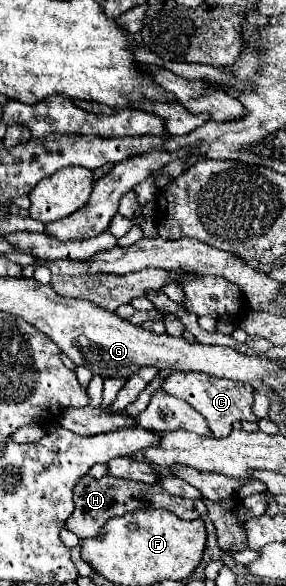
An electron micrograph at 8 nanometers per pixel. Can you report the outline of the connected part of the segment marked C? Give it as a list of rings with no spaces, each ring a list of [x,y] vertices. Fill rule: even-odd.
[[[175,372],[165,378],[163,390],[167,390],[167,394],[173,394],[173,396],[185,400],[187,404],[191,404],[205,418],[213,438],[229,436],[233,422],[243,422],[243,420],[255,422],[257,420],[257,416],[251,410],[251,406],[253,406],[251,384],[215,378],[215,376],[207,376],[203,372]]]

